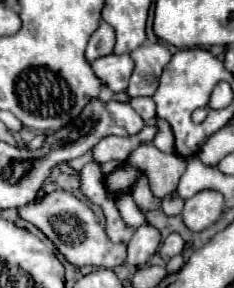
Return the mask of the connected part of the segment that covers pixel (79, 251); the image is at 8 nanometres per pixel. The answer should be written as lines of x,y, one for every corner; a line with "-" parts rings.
58,189
50,195
44,195
42,199
34,199
30,203
26,203
24,207
18,209
18,215
20,215
20,219
36,225
58,247
58,251
76,267
84,267
84,265
116,267
116,265
126,263
128,245
112,243
106,237
104,227
100,227
94,211
64,189

